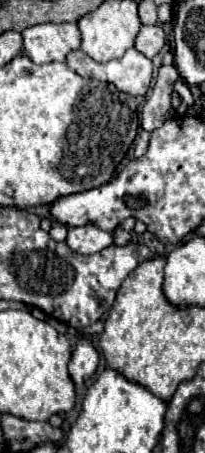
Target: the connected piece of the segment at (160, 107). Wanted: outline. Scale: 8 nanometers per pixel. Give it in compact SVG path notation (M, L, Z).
M174 63L160 65L152 95L146 99L146 105L142 109L142 129L154 131L164 125L166 115L170 111L170 97L172 97L172 89L176 81L178 81L178 71Z

